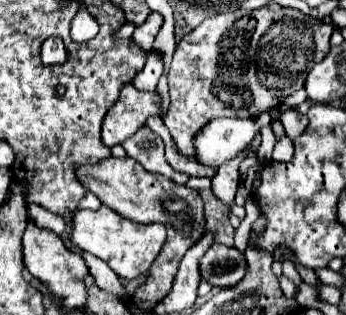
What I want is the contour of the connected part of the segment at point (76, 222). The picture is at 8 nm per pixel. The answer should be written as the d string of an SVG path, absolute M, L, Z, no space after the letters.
M101 206L99 210L77 210L71 220L71 244L79 248L81 252L89 252L109 264L109 268L119 278L137 278L145 274L151 266L151 262L161 252L161 246L165 244L165 226L161 224L135 224L131 220L121 218L117 212L109 210L107 206Z

